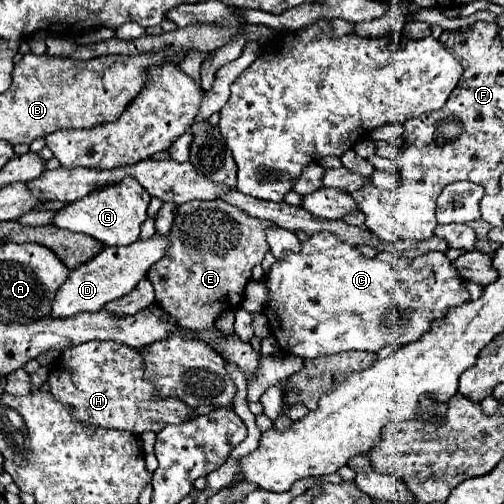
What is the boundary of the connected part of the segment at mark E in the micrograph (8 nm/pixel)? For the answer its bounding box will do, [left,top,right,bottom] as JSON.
[148,200,274,332]

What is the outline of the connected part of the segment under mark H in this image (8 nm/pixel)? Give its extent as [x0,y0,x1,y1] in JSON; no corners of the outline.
[50,341,194,434]

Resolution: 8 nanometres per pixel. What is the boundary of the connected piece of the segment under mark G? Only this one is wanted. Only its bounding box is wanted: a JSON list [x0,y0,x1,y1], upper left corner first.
[52,178,150,246]

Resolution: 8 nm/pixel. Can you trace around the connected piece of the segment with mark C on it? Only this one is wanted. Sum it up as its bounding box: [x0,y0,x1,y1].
[264,232,470,360]

